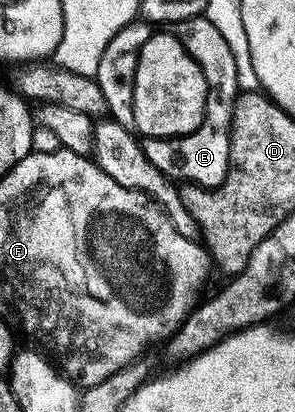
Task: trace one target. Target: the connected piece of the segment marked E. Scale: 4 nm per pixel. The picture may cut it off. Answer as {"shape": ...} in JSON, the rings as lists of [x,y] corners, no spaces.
{"shape":[[[205,16],[173,23],[172,33],[182,41],[200,66],[207,81],[206,115],[198,130],[176,138],[147,138],[141,143],[144,156],[167,178],[178,184],[193,184],[199,188],[217,188],[230,171],[230,129],[234,120],[234,105],[240,93],[237,84],[235,57],[219,29]]]}

